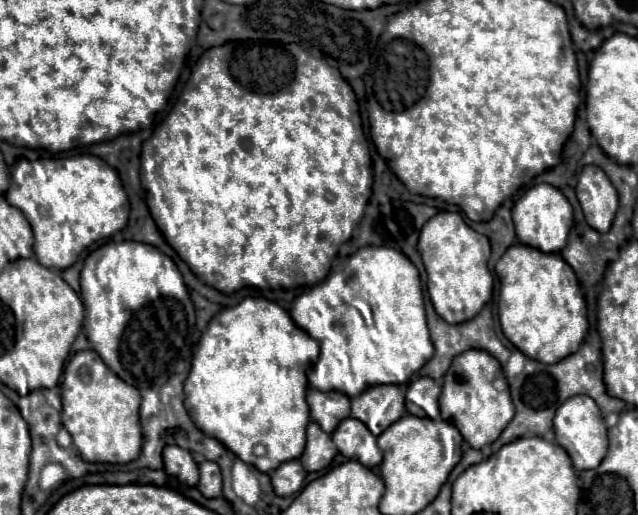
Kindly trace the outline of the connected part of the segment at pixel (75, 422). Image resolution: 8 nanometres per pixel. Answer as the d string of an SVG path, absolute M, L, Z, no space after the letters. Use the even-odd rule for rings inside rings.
M94 350L76 352L64 368L66 380L60 384L62 424L70 432L74 446L86 462L128 464L138 458L142 446L142 426L138 418L140 392L122 382Z

